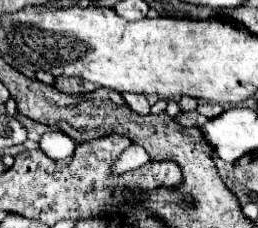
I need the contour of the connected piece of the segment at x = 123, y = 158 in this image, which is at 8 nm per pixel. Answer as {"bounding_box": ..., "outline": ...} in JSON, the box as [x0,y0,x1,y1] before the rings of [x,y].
{"bounding_box":[110,144,150,176],"outline":[[[130,144],[130,146],[116,158],[116,162],[114,162],[112,168],[110,168],[110,174],[112,174],[112,176],[122,176],[124,172],[132,172],[132,170],[136,170],[136,168],[148,164],[148,162],[150,162],[150,160],[148,160],[146,150],[140,148],[140,146],[136,146],[136,144]]]}

